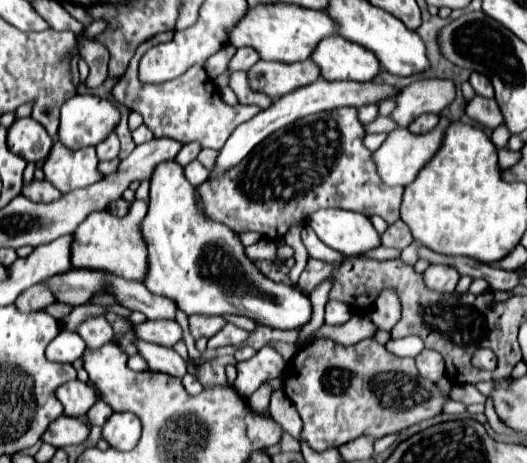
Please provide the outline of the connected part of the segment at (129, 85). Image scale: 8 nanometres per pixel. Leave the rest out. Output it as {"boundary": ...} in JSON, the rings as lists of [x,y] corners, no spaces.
{"boundary":[[[173,31],[167,33],[159,33],[153,39],[143,41],[133,59],[129,61],[127,71],[119,77],[119,81],[113,87],[113,97],[115,101],[123,103],[125,107],[129,107],[131,111],[137,111],[143,115],[145,125],[155,133],[155,137],[171,137],[179,143],[191,143],[197,141],[201,143],[201,147],[211,147],[211,149],[221,149],[225,139],[233,133],[235,127],[239,127],[241,123],[249,121],[253,115],[257,115],[257,111],[261,111],[259,107],[253,105],[227,105],[221,95],[217,85],[209,79],[207,71],[203,67],[191,67],[187,73],[183,73],[183,77],[177,77],[173,81],[167,83],[141,83],[137,77],[137,63],[143,57],[143,53],[147,49],[151,49],[153,45],[165,43],[173,39]]]}

